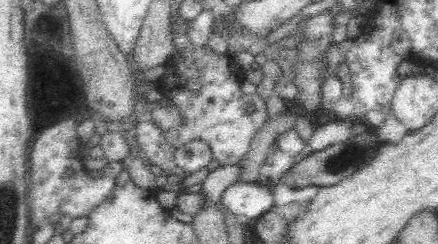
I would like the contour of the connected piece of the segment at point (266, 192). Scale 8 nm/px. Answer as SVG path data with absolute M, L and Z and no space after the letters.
M237 180L221 194L223 207L244 220L256 220L261 217L274 206L273 202L273 191L257 182Z

